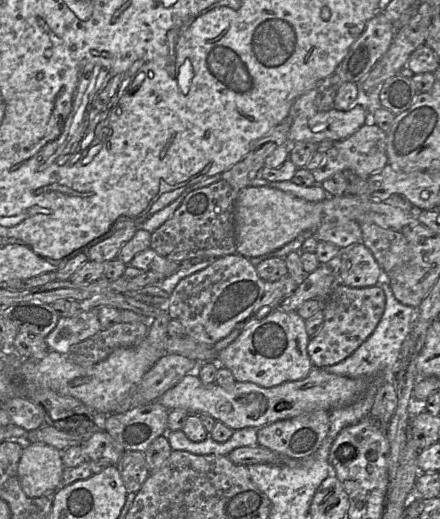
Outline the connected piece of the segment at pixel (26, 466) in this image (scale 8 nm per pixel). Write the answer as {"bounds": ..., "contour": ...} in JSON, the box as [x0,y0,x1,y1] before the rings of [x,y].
{"bounds":[18,444,64,498],"contour":[[[40,444],[23,447],[18,463],[18,478],[28,498],[38,498],[60,488],[64,470],[62,451]]]}

